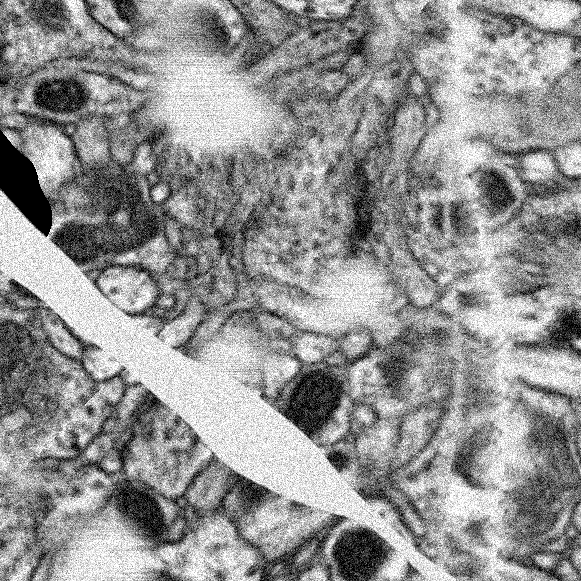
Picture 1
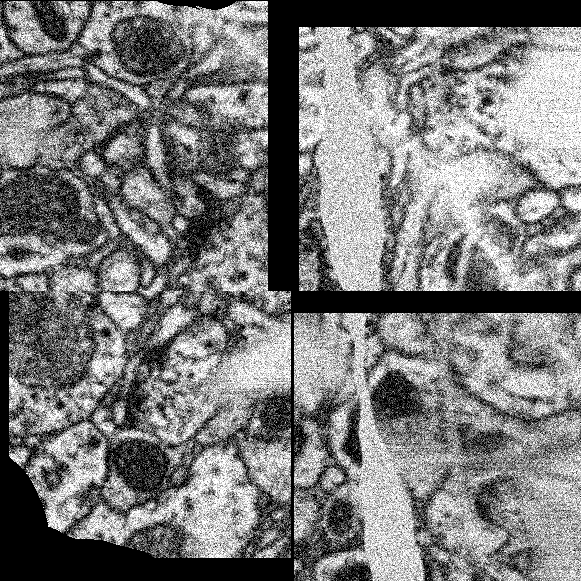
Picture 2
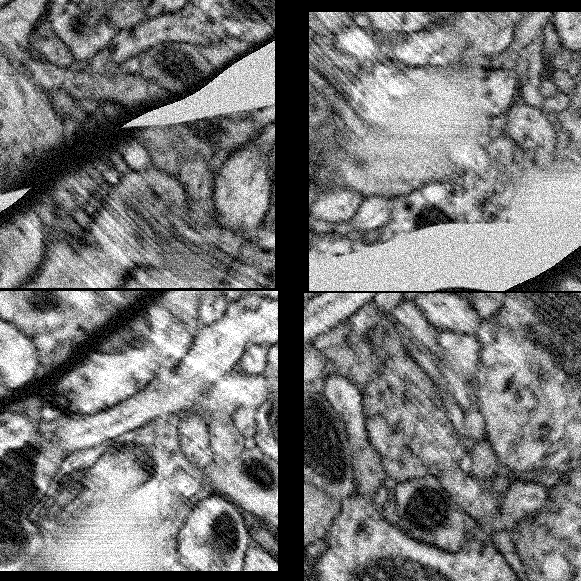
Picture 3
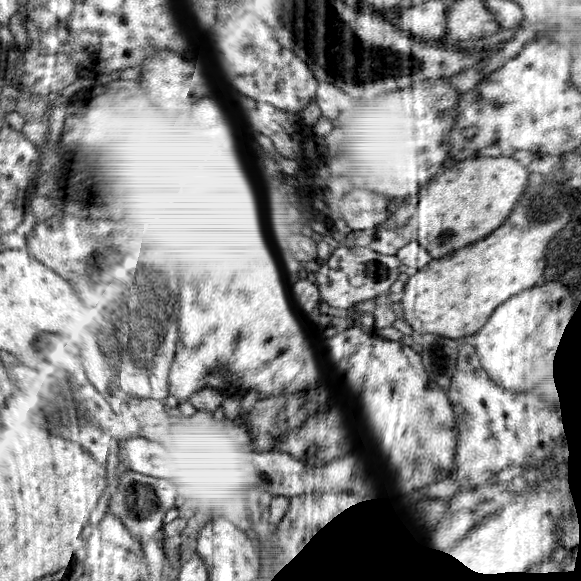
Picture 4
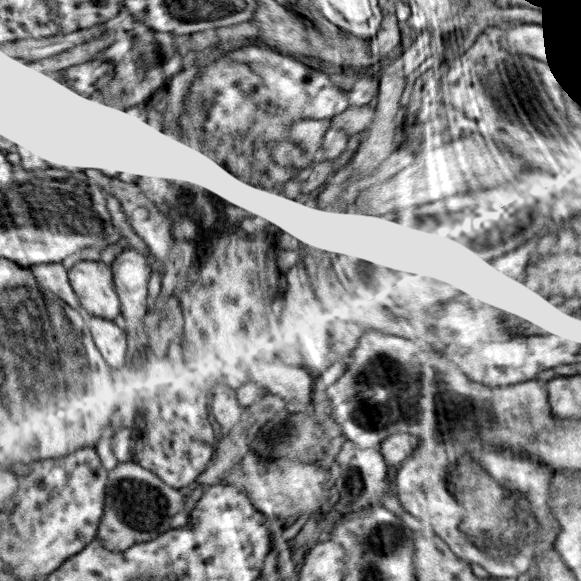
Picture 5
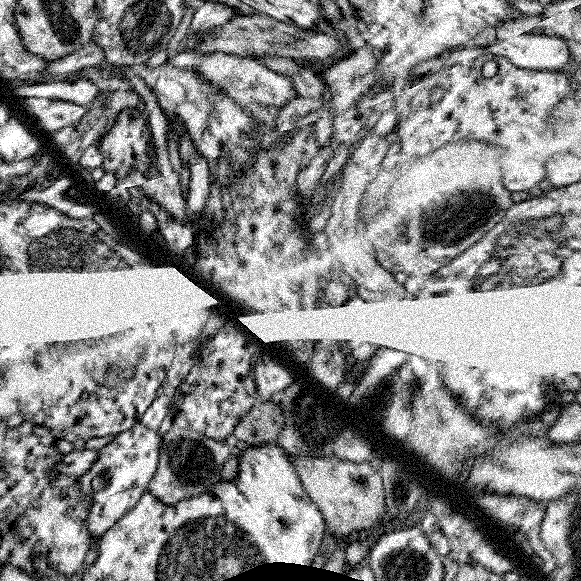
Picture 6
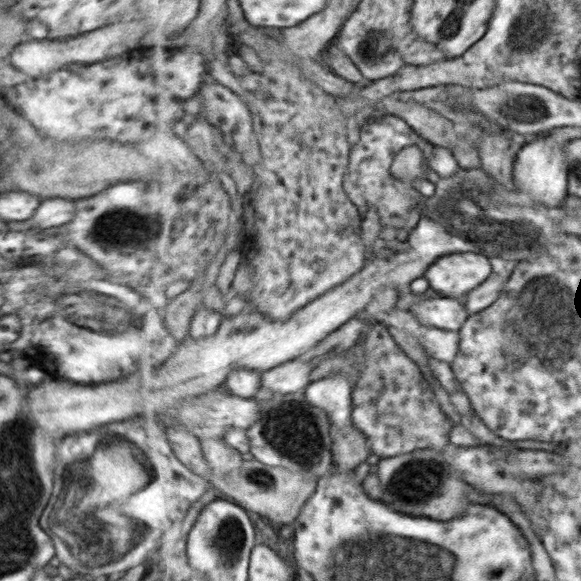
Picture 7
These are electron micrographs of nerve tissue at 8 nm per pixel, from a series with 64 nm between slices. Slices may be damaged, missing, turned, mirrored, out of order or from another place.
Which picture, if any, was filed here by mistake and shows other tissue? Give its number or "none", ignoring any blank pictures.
4

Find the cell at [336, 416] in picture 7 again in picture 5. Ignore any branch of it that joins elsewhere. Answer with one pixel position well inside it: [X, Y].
[225, 409]

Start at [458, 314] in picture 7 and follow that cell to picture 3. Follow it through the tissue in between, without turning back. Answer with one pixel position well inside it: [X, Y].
[441, 308]

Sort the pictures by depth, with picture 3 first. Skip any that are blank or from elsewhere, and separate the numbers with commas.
3, 7, 1, 6, 2, 5

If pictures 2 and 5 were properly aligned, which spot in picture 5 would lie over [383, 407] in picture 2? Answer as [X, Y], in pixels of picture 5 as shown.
[369, 381]

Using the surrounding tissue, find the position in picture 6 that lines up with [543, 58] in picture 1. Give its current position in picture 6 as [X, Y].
[524, 92]

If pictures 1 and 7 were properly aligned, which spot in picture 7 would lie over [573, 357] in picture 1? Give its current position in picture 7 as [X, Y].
[42, 392]

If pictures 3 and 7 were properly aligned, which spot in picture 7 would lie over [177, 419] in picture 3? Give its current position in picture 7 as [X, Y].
[164, 424]

